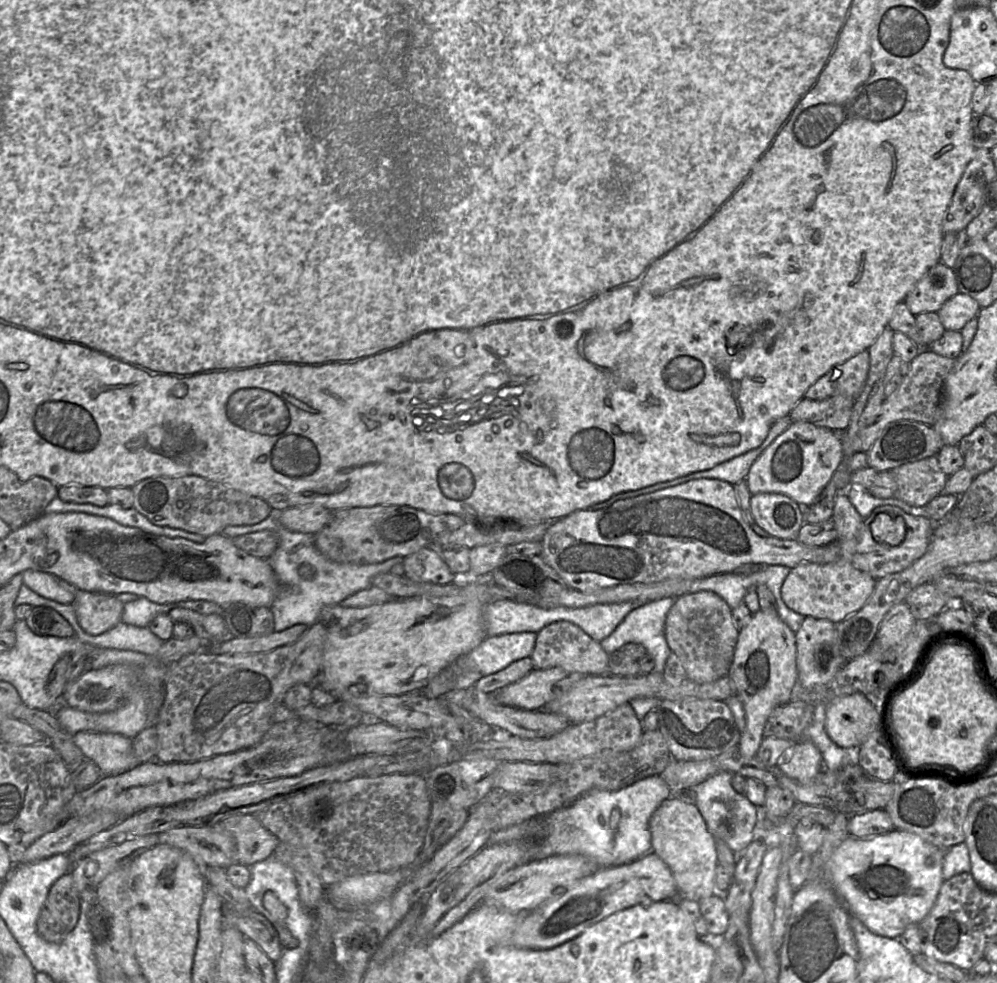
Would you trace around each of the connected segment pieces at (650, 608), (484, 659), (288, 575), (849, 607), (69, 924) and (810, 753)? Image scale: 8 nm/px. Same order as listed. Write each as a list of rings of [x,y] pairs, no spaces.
[[[678,597],[653,600],[632,610],[611,635],[599,642],[601,647],[610,655],[620,650],[627,643],[641,644],[646,648],[647,654],[651,655],[655,661],[654,671],[663,672],[666,660],[672,652],[665,638],[665,621],[667,613],[676,598]]]
[[[521,632],[487,637],[478,647],[459,659],[455,670],[473,670],[482,676],[503,670],[515,661],[531,656],[537,634]]]
[[[273,509],[267,518],[257,524],[227,526],[221,534],[232,539],[262,530],[274,531],[279,537],[278,547],[266,559],[280,583],[280,590],[269,608],[273,613],[276,632],[296,624],[310,627],[319,620],[320,611],[324,606],[337,605],[348,596],[369,588],[377,574],[388,573],[394,565],[401,564],[404,558],[396,556],[380,563],[366,565],[334,562],[316,548],[315,534],[290,531],[279,523]]]
[[[847,561],[802,563],[790,569],[781,587],[781,597],[790,609],[805,617],[839,623],[863,607],[875,583],[875,578]]]
[[[69,872],[50,887],[36,922],[37,933],[48,942],[61,943],[75,927],[79,912],[80,900]]]
[[[799,741],[785,750],[778,768],[789,778],[807,785],[824,770],[823,757],[814,743]]]

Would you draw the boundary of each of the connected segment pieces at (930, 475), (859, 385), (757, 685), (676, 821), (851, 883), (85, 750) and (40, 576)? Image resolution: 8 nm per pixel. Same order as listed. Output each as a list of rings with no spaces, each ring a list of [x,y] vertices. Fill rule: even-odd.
[[[936,455],[901,465],[891,471],[897,482],[894,497],[914,507],[924,507],[941,494],[949,477],[942,470]]]
[[[865,350],[831,368],[807,389],[804,397],[824,400],[845,395],[856,400],[866,383],[869,367],[870,356],[868,350]]]
[[[759,610],[752,614],[749,622],[739,630],[728,676],[746,714],[746,727],[739,742],[744,757],[756,756],[764,738],[765,723],[771,712],[776,707],[789,703],[792,694],[802,689],[798,684],[796,659],[795,632],[780,619],[778,613],[771,614]]]
[[[670,797],[652,815],[649,829],[651,852],[668,866],[683,898],[699,901],[713,895],[722,895],[716,892],[715,886],[715,869],[718,864],[715,838],[694,803]]]
[[[895,829],[893,831],[890,831],[889,833],[883,833],[883,834],[879,834],[879,835],[875,835],[873,837],[868,837],[868,838],[857,838],[854,836],[849,836],[847,837],[843,843],[833,852],[833,854],[831,855],[830,859],[828,860],[828,862],[826,863],[826,874],[825,874],[825,881],[826,881],[826,875],[829,876],[830,880],[832,881],[833,884],[828,883],[827,886],[830,890],[830,892],[832,894],[834,894],[839,901],[841,902],[841,906],[844,906],[847,911],[849,912],[850,916],[856,916],[870,931],[872,931],[873,933],[877,934],[877,935],[881,935],[884,937],[888,937],[888,938],[898,938],[907,928],[908,925],[910,924],[919,924],[931,911],[935,901],[937,900],[940,888],[944,882],[943,880],[943,876],[942,876],[942,868],[943,868],[943,861],[944,861],[944,850],[941,849],[940,847],[924,840],[922,837],[920,837],[919,835],[913,833],[913,832],[909,832],[909,831],[905,831],[905,830],[900,830],[900,829]]]
[[[78,731],[72,739],[83,755],[98,766],[101,777],[120,775],[141,765],[133,754],[128,737]]]
[[[30,569],[21,574],[22,583],[38,595],[61,604],[73,603],[75,594],[61,586],[55,575]]]

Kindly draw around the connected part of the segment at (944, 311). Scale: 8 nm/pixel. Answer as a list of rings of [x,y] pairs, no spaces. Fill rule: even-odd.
[[[958,292],[948,299],[937,312],[946,330],[961,331],[974,317],[981,306],[970,295]]]

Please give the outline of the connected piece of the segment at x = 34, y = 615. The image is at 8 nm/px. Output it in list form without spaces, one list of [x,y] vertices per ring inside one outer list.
[[[33,607],[24,620],[36,635],[56,636],[60,638],[74,636],[73,628],[66,619],[49,607]]]

